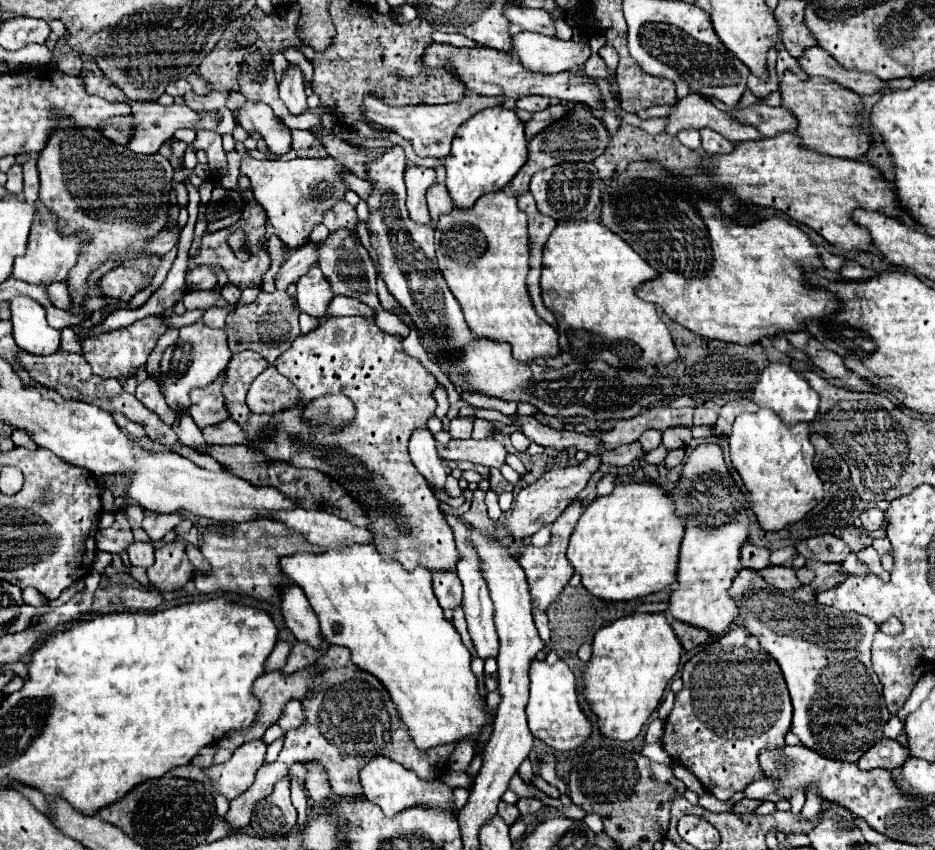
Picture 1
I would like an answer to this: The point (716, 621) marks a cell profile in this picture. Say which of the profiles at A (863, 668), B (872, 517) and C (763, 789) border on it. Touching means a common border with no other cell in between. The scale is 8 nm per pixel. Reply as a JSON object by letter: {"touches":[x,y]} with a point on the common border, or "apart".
{"A":{"touches":[731,595]},"B":"apart","C":"apart"}

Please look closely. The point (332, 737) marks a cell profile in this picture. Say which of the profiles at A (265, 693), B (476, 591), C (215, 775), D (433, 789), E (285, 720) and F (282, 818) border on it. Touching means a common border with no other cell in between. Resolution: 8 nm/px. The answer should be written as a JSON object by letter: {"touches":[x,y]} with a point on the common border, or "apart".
{"A":{"touches":[309,681]},"B":"apart","C":{"touches":[251,785]},"D":{"touches":[398,763]},"E":{"touches":[303,718]},"F":{"touches":[265,796]}}

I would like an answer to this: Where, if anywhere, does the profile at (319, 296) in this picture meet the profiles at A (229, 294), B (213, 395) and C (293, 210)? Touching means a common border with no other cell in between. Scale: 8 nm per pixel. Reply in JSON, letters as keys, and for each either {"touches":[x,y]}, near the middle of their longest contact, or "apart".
{"A":"apart","B":"apart","C":"apart"}

